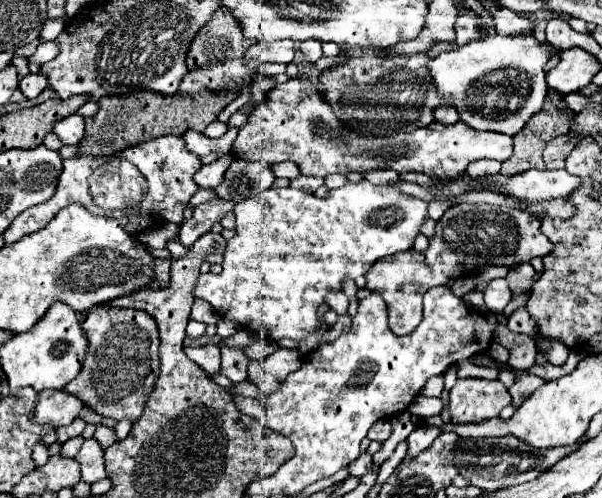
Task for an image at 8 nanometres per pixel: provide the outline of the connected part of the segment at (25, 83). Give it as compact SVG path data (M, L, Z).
M26 74L26 76L20 80L18 90L20 90L26 98L36 98L46 86L48 86L48 84L46 84L46 76L40 76L40 74Z

